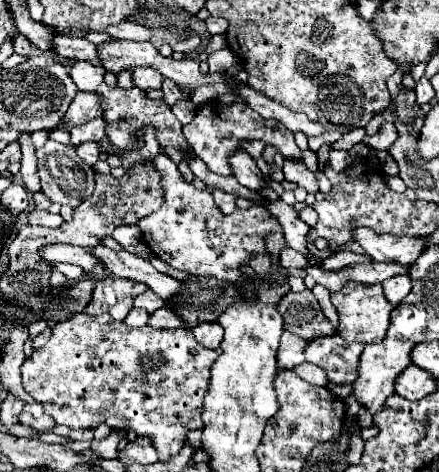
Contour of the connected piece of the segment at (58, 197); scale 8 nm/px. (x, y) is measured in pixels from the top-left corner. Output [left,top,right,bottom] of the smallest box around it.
[36,140,94,208]

